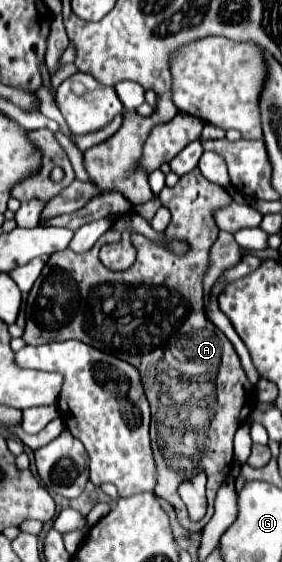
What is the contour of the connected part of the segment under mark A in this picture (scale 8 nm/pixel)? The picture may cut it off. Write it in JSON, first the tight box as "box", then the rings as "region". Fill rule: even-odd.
{"box":[23,167,257,531],"region":[[[199,167],[183,175],[175,187],[165,187],[161,191],[161,201],[167,201],[167,209],[171,211],[171,223],[165,230],[169,239],[185,241],[189,245],[189,253],[185,257],[177,257],[169,253],[165,247],[159,247],[145,239],[141,233],[131,233],[133,245],[137,249],[137,261],[133,267],[125,271],[111,271],[103,267],[99,261],[99,249],[105,244],[119,241],[119,231],[109,231],[93,245],[93,249],[85,253],[73,251],[57,251],[49,257],[43,267],[37,283],[33,285],[27,297],[27,323],[23,341],[27,345],[43,345],[51,341],[67,341],[77,339],[99,351],[111,353],[131,365],[135,365],[141,373],[141,381],[145,387],[145,395],[151,403],[151,429],[153,429],[153,455],[157,465],[157,485],[155,495],[169,501],[179,517],[179,523],[189,531],[201,531],[213,515],[213,501],[219,485],[233,465],[233,435],[237,427],[247,419],[257,403],[255,387],[247,381],[241,361],[231,345],[231,341],[217,331],[217,327],[205,317],[203,311],[203,275],[209,263],[209,249],[217,239],[217,225],[213,213],[219,207],[227,207],[233,199],[229,193],[207,181]],[[199,473],[207,473],[207,501],[209,509],[201,521],[191,521],[187,515],[187,507],[179,497],[179,485],[183,479],[191,479]]]}

